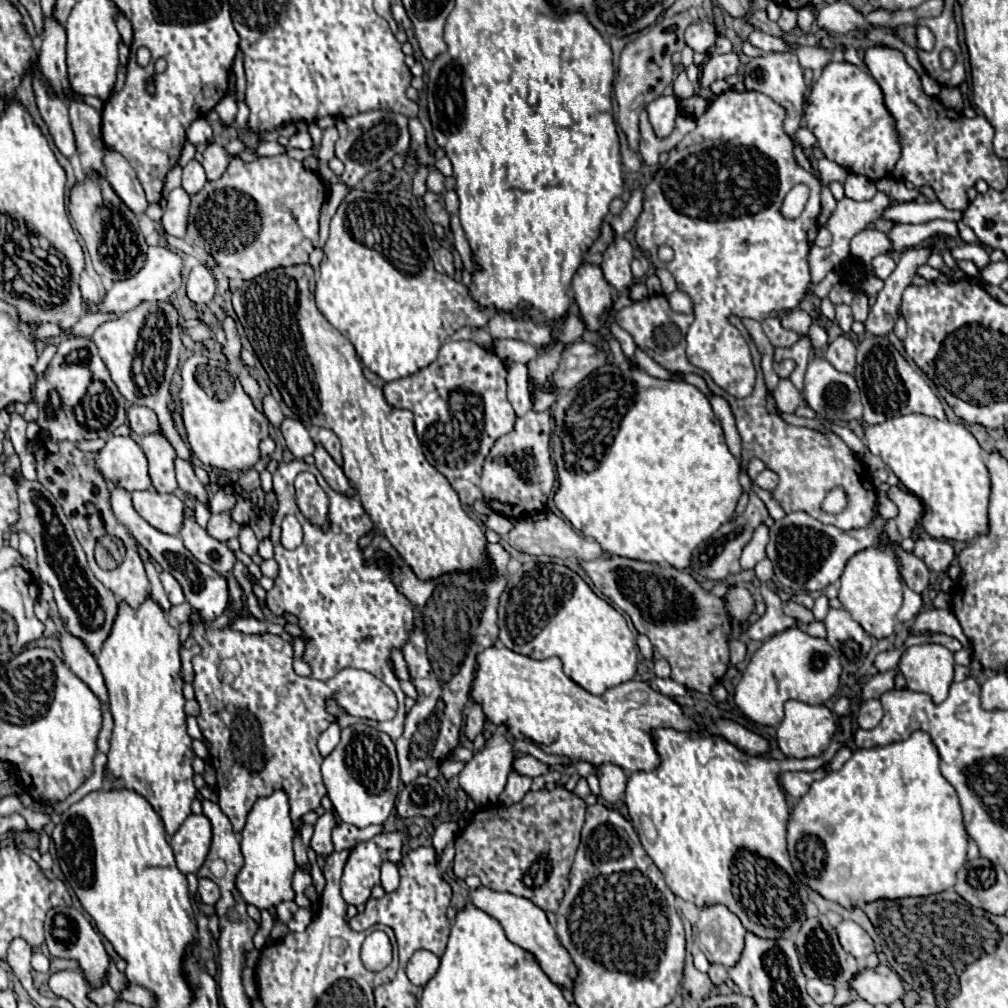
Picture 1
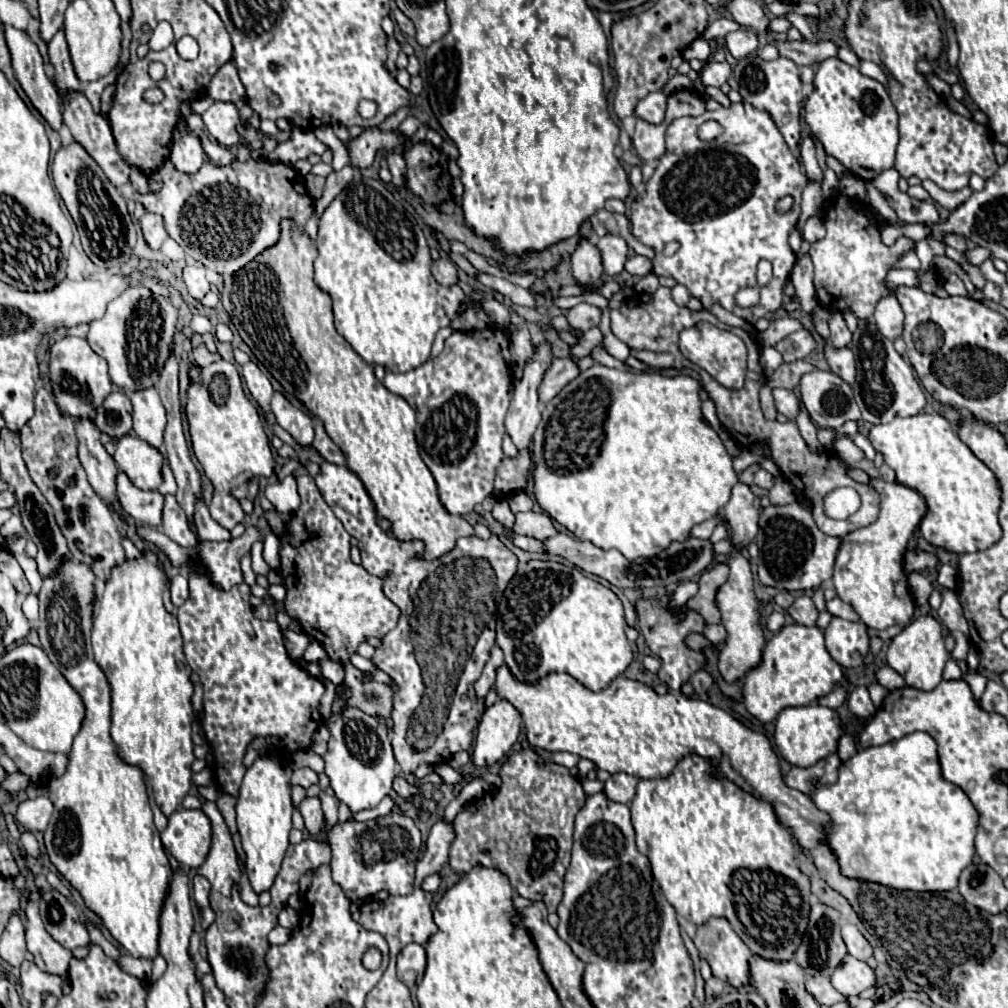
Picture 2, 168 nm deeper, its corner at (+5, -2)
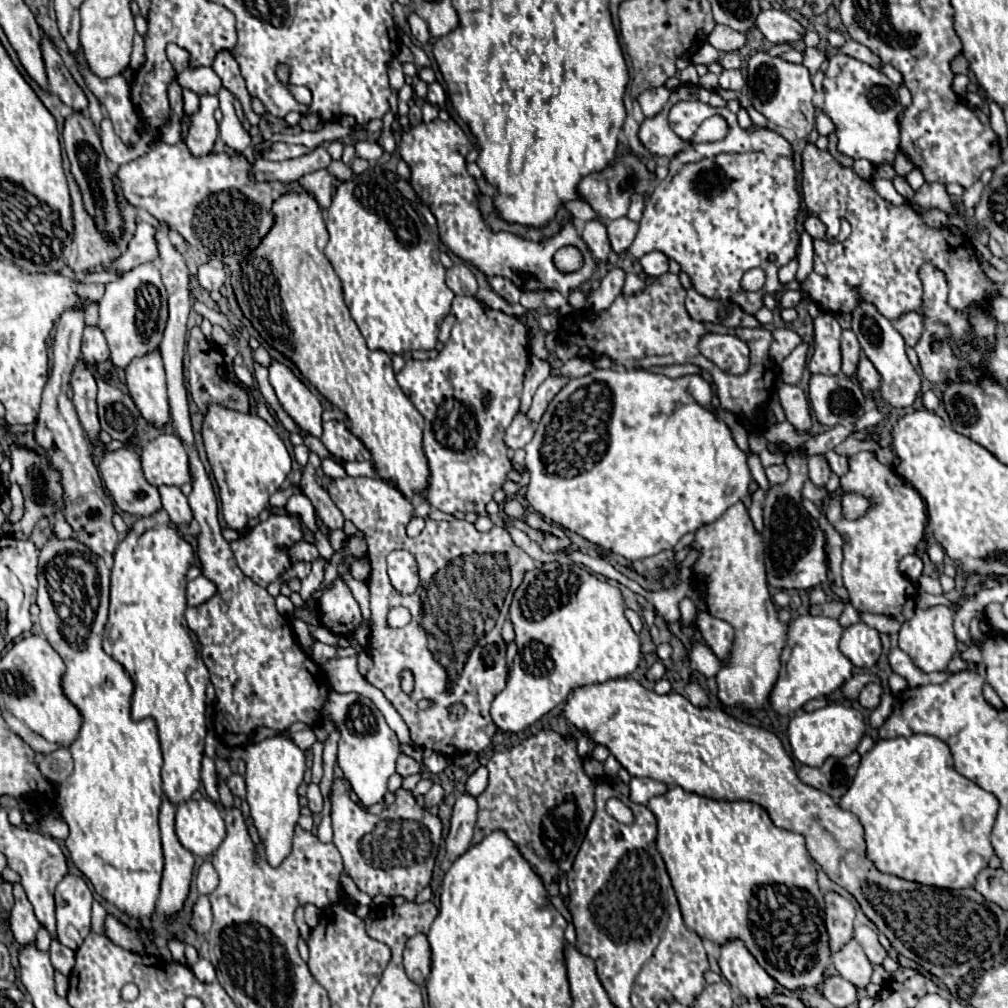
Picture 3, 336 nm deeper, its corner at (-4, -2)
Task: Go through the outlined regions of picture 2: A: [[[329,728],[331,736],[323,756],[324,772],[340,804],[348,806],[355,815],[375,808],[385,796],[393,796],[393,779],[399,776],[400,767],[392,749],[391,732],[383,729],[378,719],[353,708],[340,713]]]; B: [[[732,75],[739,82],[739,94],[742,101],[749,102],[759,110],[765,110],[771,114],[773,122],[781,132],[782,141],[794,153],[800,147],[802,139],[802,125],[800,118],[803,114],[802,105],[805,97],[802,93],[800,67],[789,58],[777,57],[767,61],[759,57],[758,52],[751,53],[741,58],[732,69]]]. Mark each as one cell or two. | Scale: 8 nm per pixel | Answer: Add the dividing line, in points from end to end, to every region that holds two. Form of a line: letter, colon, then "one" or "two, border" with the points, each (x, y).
A: one
B: one

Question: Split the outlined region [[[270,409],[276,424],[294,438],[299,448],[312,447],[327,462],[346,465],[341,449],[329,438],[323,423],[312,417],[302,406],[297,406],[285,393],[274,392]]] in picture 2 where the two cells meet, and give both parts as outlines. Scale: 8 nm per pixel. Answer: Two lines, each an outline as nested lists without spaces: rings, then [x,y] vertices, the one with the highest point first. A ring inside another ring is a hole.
[[[275,391],[270,403],[276,424],[294,438],[299,448],[309,449],[313,445],[314,429],[312,416],[302,406],[297,406],[291,398]]]
[[[312,417],[314,429],[314,439],[312,448],[321,455],[322,459],[331,462],[331,464],[346,465],[341,449],[329,438],[323,423],[318,418]]]

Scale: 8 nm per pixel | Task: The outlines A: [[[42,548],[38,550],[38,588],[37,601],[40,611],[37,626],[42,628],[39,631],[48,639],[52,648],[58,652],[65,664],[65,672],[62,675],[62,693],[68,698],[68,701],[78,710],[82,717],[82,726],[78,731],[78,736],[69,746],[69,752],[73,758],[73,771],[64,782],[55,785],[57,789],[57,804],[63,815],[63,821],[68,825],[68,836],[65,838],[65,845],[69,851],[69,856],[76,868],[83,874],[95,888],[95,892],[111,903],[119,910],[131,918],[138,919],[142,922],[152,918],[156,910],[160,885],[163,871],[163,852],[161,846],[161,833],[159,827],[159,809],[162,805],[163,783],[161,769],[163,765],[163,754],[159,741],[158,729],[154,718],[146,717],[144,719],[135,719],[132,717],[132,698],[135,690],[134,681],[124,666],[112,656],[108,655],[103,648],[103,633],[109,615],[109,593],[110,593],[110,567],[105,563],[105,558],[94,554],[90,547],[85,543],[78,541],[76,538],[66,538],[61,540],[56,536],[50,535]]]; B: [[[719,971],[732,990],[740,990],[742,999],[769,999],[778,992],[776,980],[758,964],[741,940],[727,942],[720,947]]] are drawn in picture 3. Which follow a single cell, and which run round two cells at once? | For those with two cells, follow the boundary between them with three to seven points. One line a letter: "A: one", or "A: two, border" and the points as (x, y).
A: one
B: one

